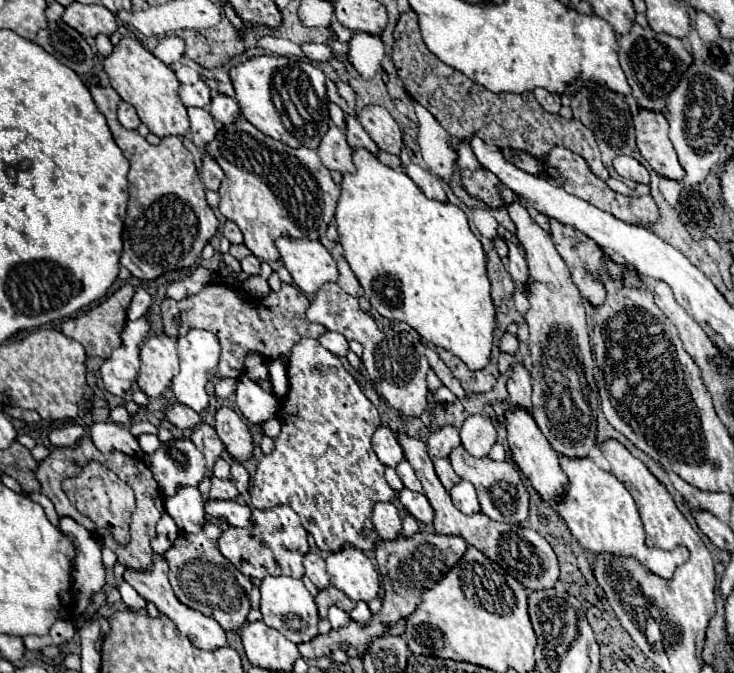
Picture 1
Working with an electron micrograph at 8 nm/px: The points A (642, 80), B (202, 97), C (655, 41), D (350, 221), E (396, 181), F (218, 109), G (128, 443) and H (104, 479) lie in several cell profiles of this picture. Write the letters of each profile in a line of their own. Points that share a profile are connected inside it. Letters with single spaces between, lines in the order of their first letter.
A C
B
D E
F
G
H

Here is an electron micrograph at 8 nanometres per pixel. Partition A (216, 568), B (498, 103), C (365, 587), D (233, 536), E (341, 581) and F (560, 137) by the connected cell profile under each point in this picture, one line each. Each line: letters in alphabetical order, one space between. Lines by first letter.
A
B F
C E
D

